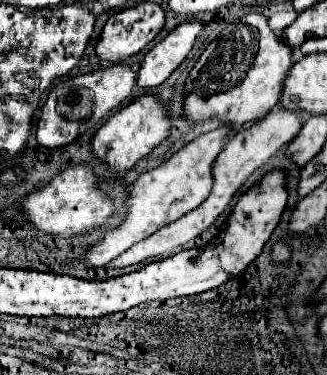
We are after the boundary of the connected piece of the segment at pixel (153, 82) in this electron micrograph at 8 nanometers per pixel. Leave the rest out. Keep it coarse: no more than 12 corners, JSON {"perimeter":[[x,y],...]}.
{"perimeter":[[188,20],[142,60],[136,84],[160,86],[188,56],[204,28]]}

